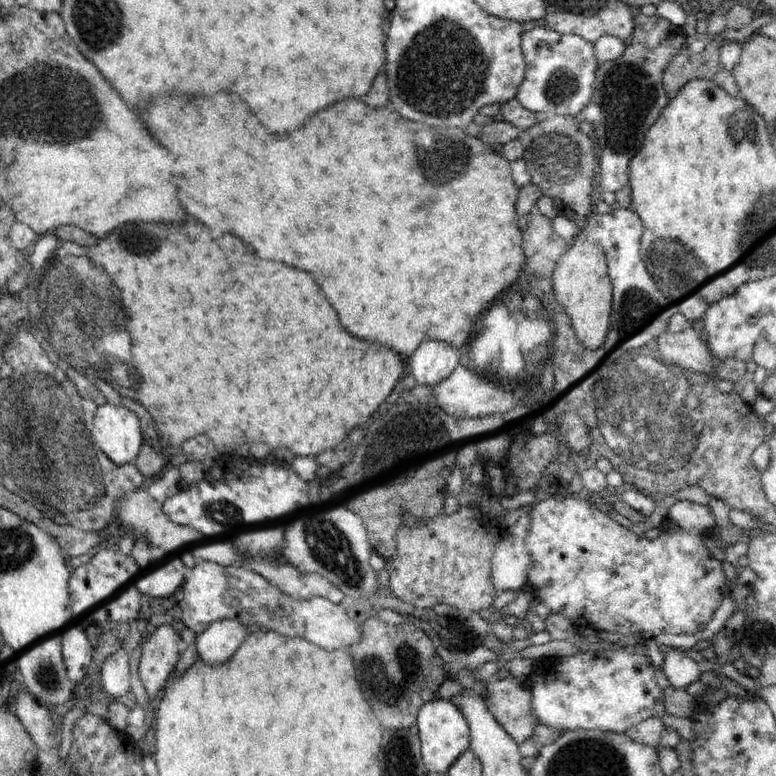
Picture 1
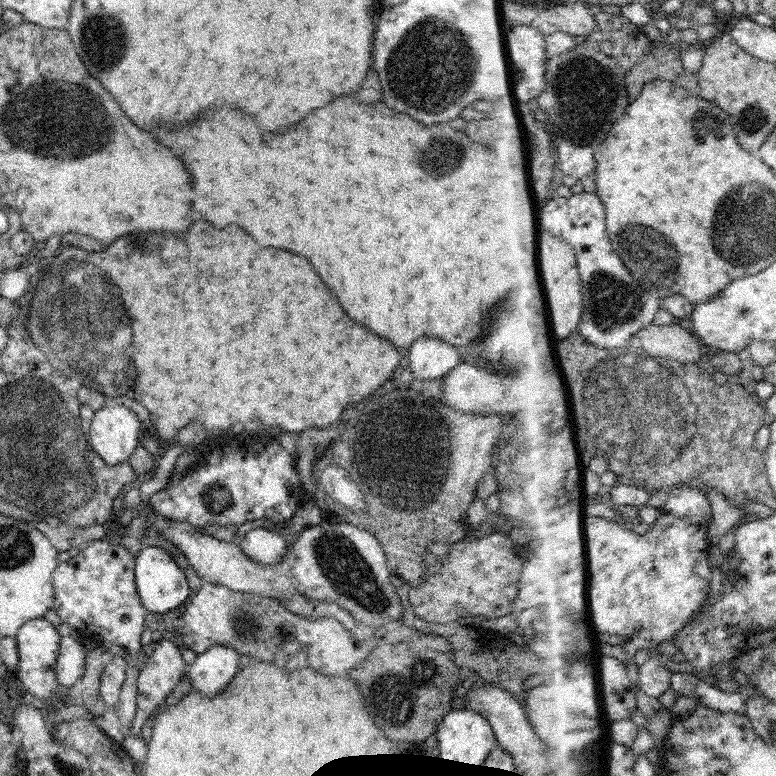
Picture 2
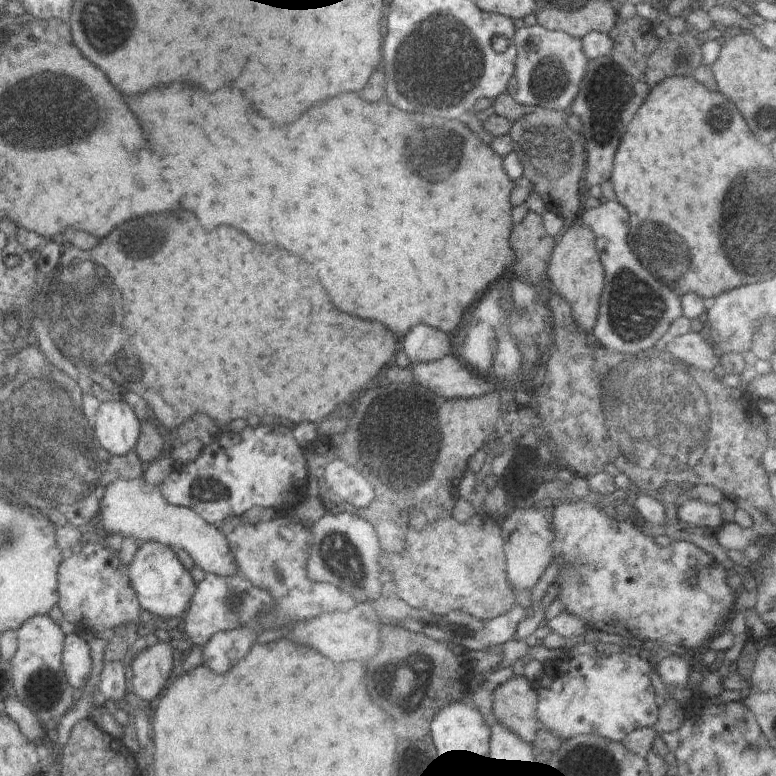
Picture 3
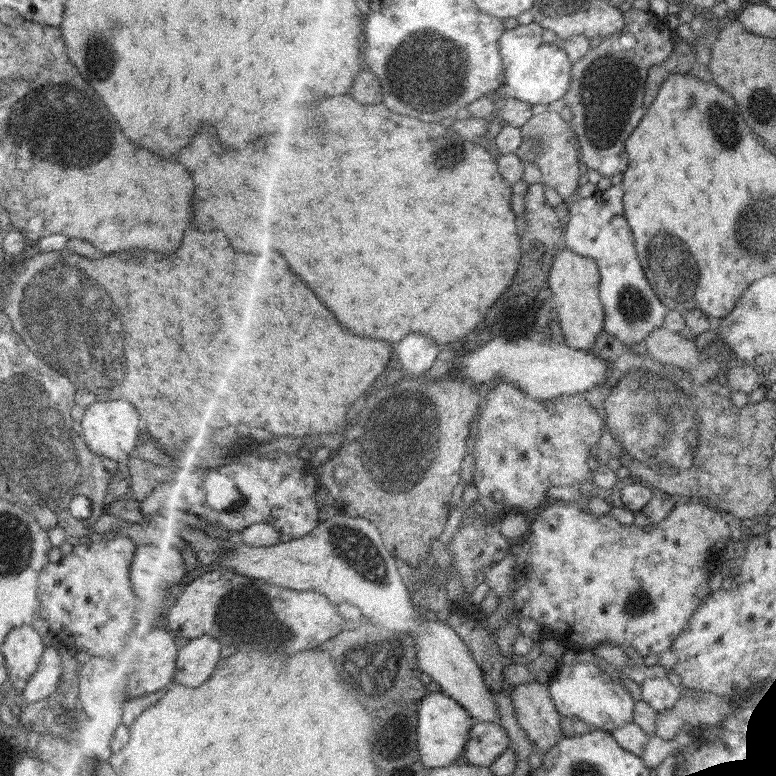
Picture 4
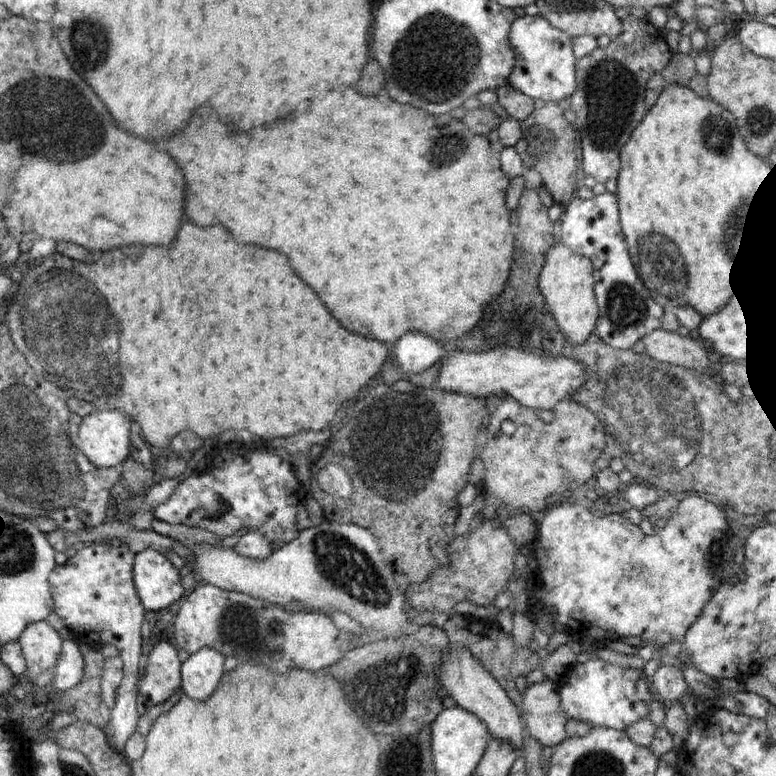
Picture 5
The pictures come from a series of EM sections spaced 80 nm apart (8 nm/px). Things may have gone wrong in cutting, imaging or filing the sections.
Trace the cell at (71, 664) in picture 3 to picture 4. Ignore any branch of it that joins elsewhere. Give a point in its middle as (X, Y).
(47, 681)

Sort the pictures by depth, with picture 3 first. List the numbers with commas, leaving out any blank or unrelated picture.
3, 1, 2, 5, 4

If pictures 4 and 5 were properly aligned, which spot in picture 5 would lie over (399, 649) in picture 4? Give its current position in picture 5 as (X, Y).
(404, 667)

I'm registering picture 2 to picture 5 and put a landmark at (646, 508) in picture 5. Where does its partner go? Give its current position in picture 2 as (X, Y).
(629, 506)

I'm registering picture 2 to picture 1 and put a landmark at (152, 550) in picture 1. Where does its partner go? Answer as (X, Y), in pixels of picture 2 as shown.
(144, 541)

